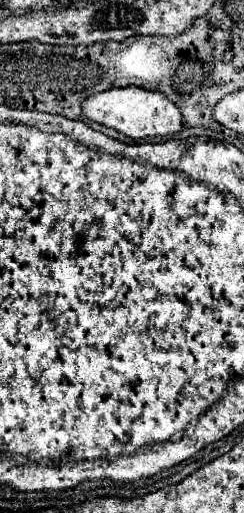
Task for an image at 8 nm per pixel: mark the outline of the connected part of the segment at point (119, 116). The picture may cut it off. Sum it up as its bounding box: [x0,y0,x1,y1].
[82,87,182,139]

